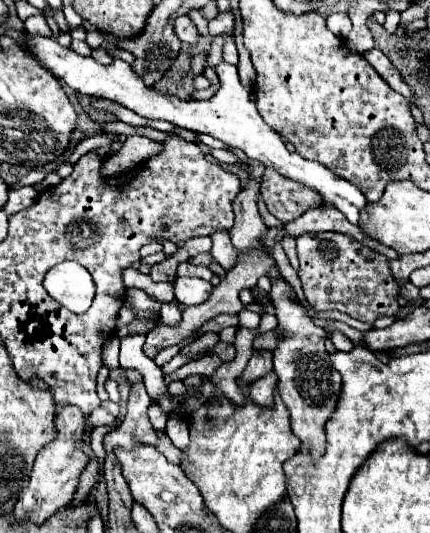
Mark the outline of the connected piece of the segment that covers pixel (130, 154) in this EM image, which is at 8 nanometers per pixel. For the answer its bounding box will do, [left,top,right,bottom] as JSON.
[101,135,163,177]

